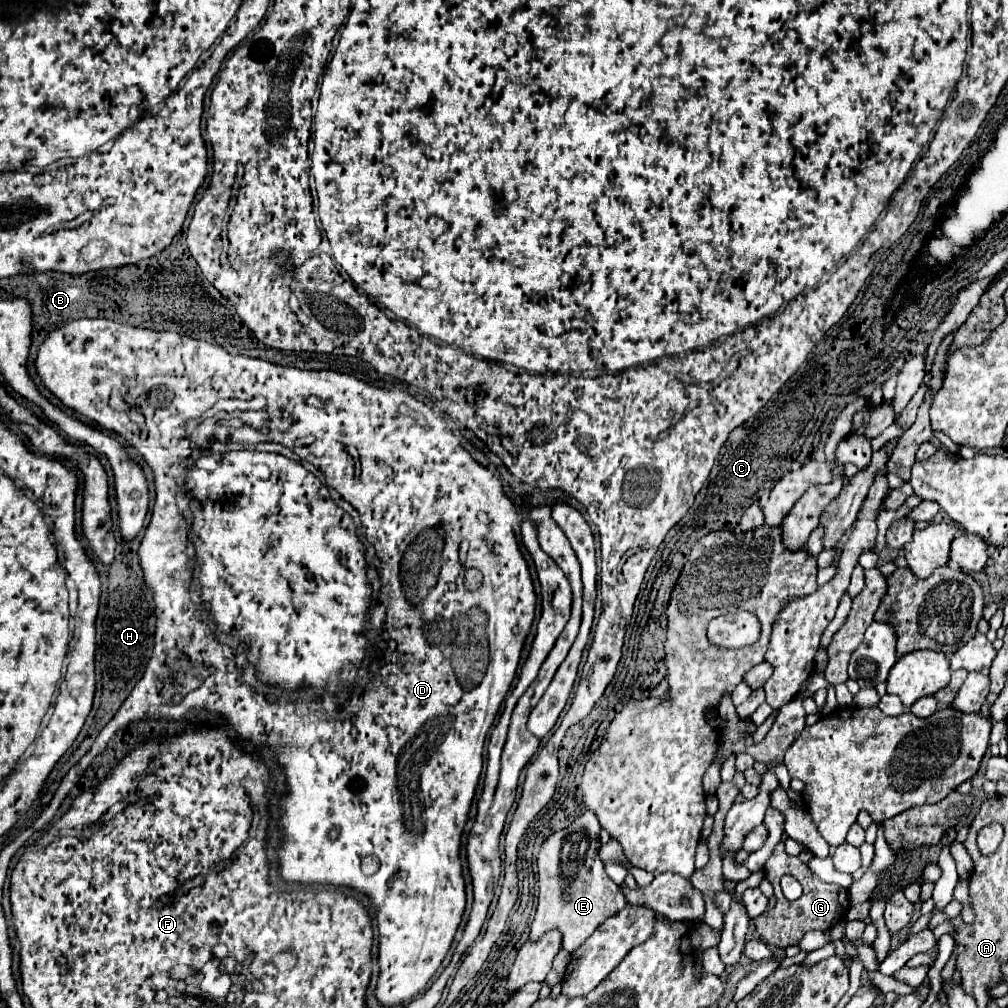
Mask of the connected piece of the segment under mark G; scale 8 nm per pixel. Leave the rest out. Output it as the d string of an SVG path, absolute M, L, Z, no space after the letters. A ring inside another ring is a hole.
M780 842L774 850L774 854L768 858L766 866L764 866L764 874L766 878L772 882L774 886L774 896L776 896L776 906L774 910L770 910L768 914L764 916L758 916L754 920L756 924L756 930L758 934L770 944L770 946L776 946L776 948L788 948L788 946L796 946L800 944L800 940L804 938L806 932L810 930L822 930L822 932L828 932L836 922L840 922L844 916L846 916L846 910L850 908L850 902L848 902L848 890L838 886L838 884L826 884L822 880L818 880L806 864L802 864L798 858L794 856L788 856L784 852L784 842ZM784 874L792 874L796 880L800 880L802 888L804 888L804 894L790 902L784 898L782 890L780 890L780 878Z

